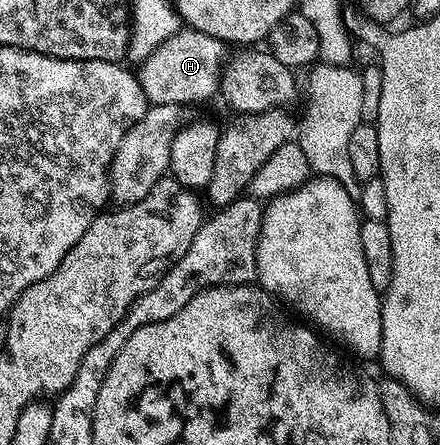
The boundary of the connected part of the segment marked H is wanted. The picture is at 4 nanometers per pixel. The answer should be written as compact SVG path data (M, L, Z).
M184 27L169 37L141 66L143 92L151 104L199 104L220 91L225 73L223 59L229 51L224 41Z

